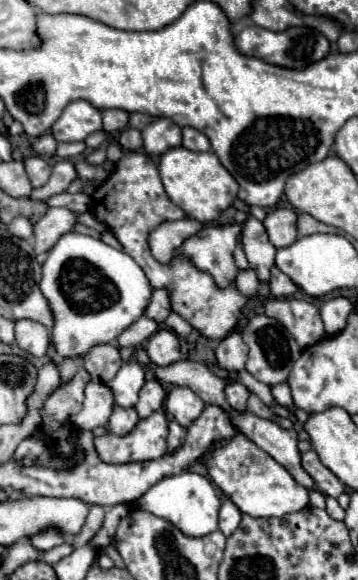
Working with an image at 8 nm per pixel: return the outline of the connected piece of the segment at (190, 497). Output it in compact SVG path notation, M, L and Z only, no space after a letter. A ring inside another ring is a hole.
M182 472L178 476L162 478L156 486L152 486L140 500L138 506L142 510L148 510L168 522L172 522L176 528L180 528L188 536L206 536L214 530L218 530L218 510L220 510L220 498L212 486L212 482L196 472Z

